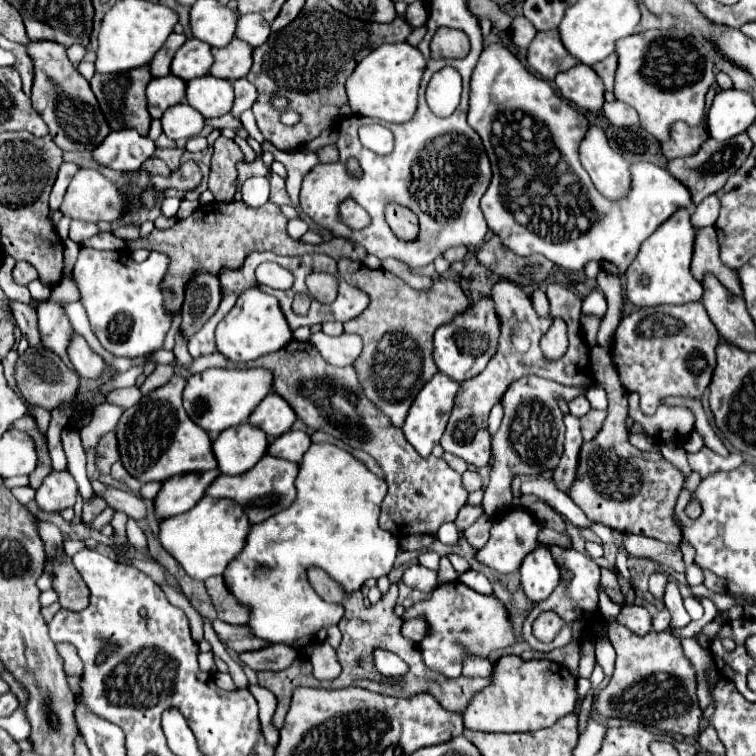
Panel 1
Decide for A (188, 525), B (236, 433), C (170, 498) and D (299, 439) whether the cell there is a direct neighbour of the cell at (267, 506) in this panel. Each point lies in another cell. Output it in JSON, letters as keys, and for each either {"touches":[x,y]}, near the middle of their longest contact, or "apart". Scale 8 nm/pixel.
{"A":{"touches":[236,503]},"B":{"touches":[247,469]},"C":{"touches":[211,483]},"D":{"touches":[283,458]}}

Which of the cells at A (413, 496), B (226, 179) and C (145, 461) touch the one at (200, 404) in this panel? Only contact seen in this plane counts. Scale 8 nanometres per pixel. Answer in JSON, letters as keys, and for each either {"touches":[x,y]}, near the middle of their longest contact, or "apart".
{"A":{"touches":[262,367]},"B":"apart","C":{"touches":[188,414]}}

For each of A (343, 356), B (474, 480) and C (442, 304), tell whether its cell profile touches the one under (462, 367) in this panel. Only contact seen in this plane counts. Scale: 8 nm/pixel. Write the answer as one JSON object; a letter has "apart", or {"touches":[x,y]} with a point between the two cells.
{"A":"apart","B":"apart","C":{"touches":[433,337]}}

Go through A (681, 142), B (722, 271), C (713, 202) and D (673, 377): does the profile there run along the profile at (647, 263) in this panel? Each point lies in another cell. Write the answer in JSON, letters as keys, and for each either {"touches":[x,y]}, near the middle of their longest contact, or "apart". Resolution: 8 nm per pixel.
{"A":"apart","B":{"touches":[691,259]},"C":{"touches":[691,219]},"D":{"touches":[668,304]}}

